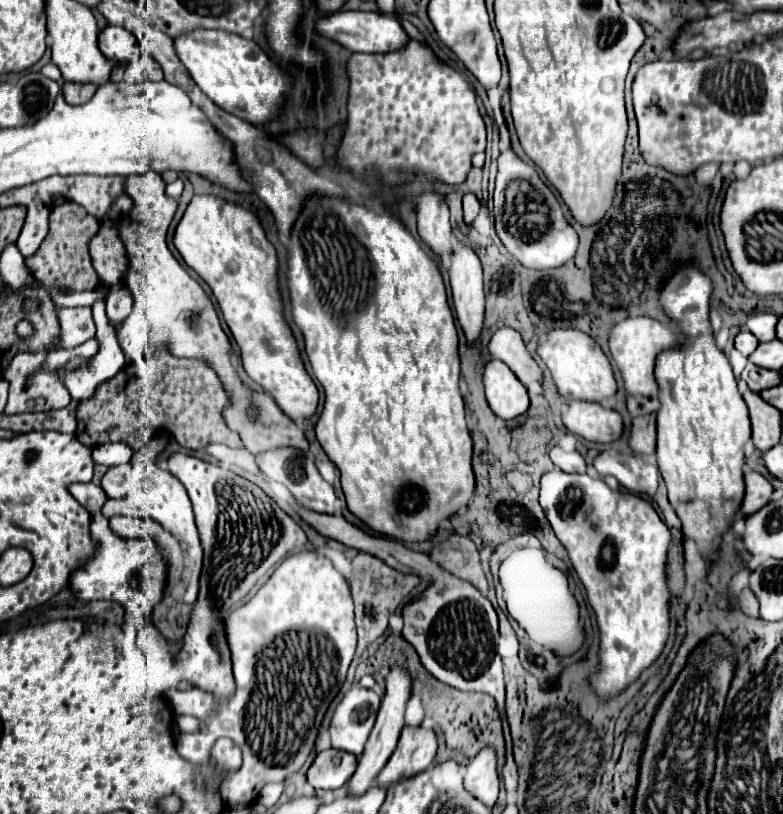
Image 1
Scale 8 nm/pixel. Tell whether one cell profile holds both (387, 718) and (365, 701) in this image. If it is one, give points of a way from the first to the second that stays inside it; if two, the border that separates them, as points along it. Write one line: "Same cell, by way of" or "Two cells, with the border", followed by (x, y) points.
Two cells, with the border (358, 757), (360, 757), (361, 753), (364, 751), (366, 742), (368, 741), (372, 728), (376, 723), (376, 718), (381, 706), (381, 697)

